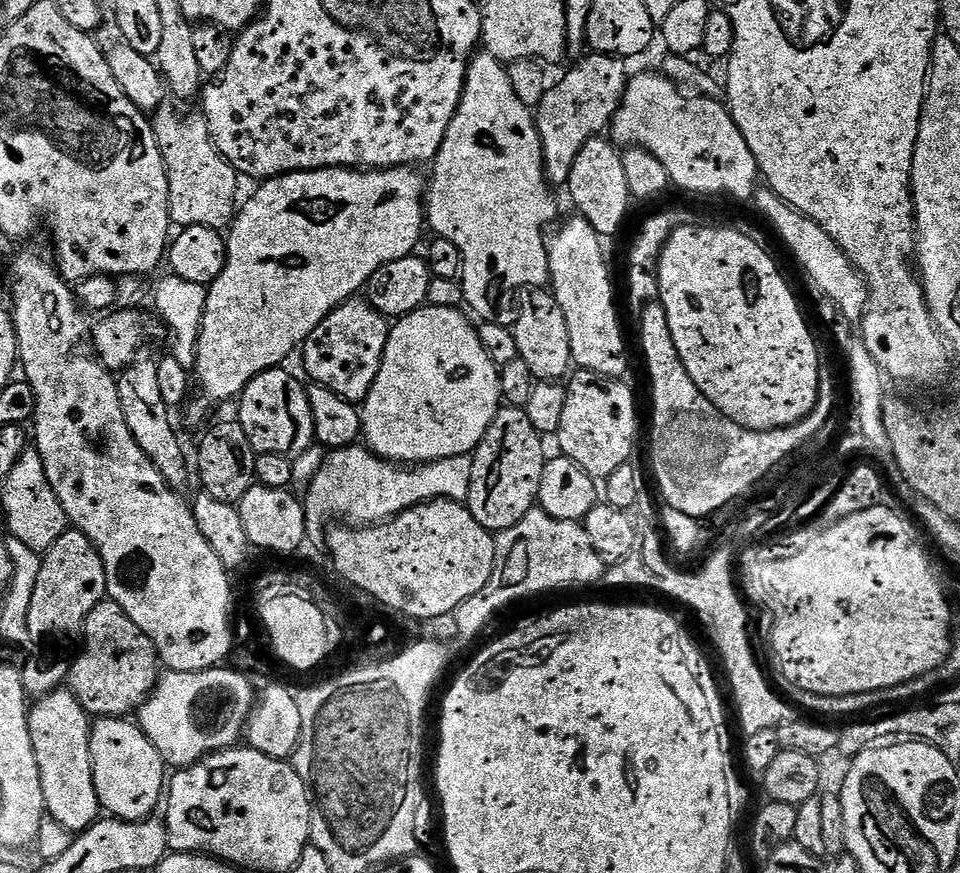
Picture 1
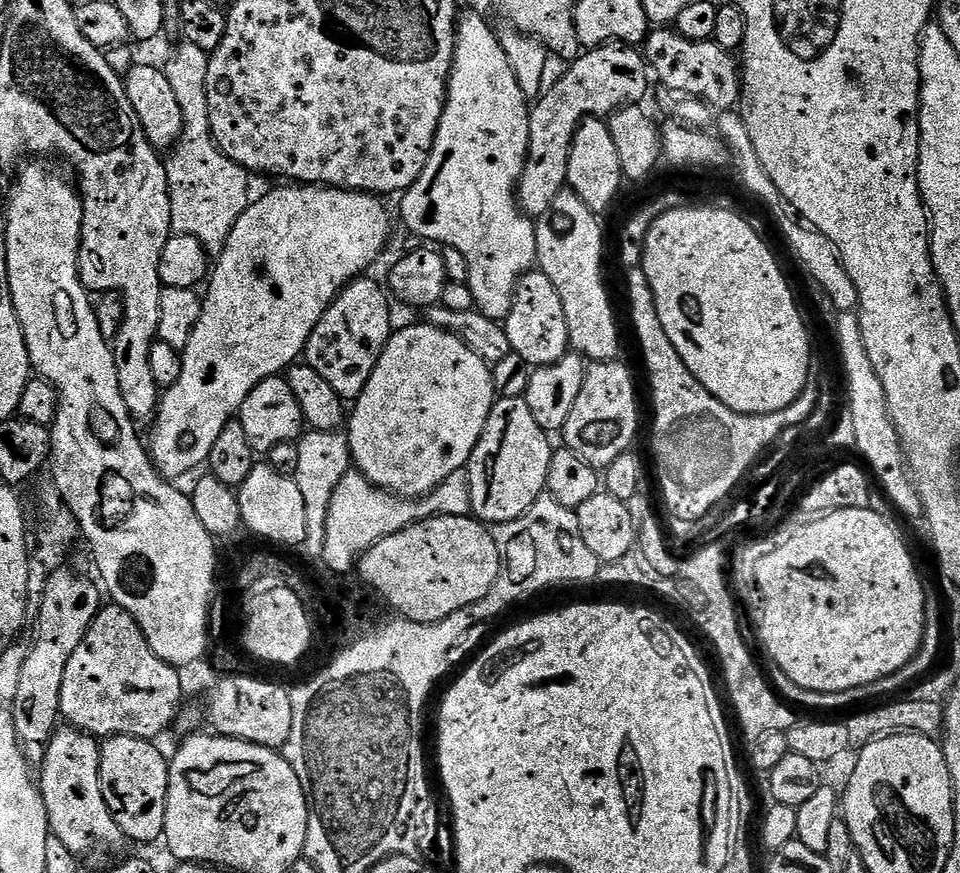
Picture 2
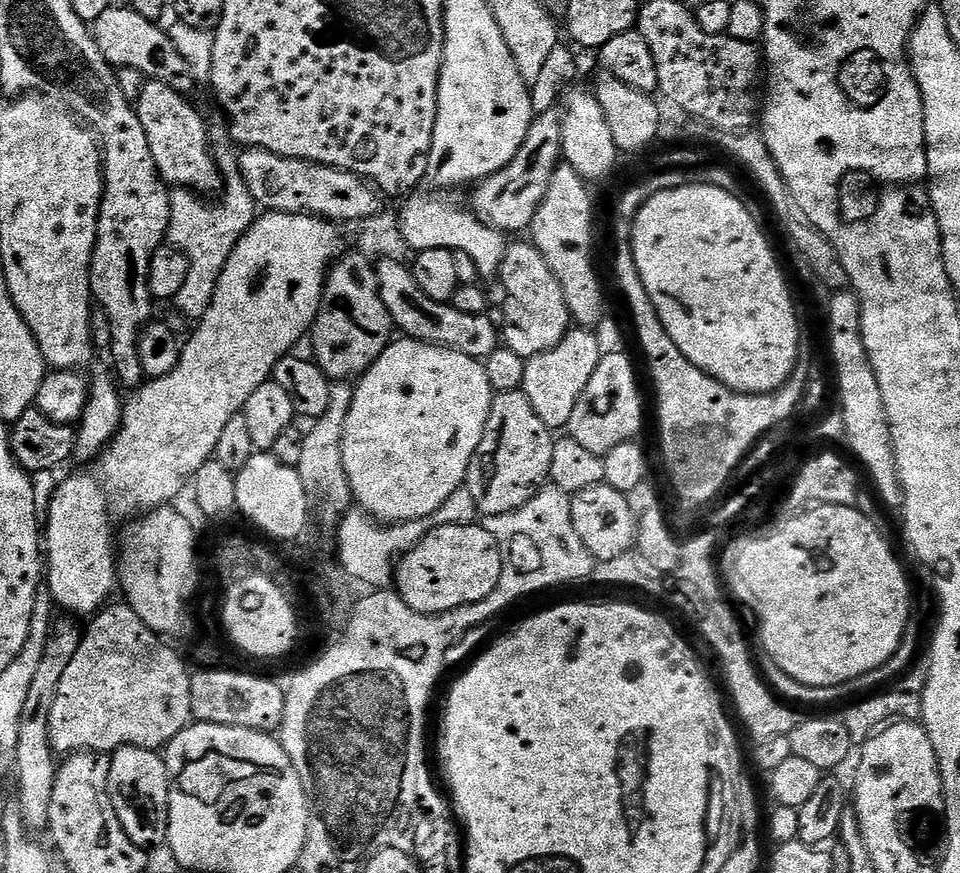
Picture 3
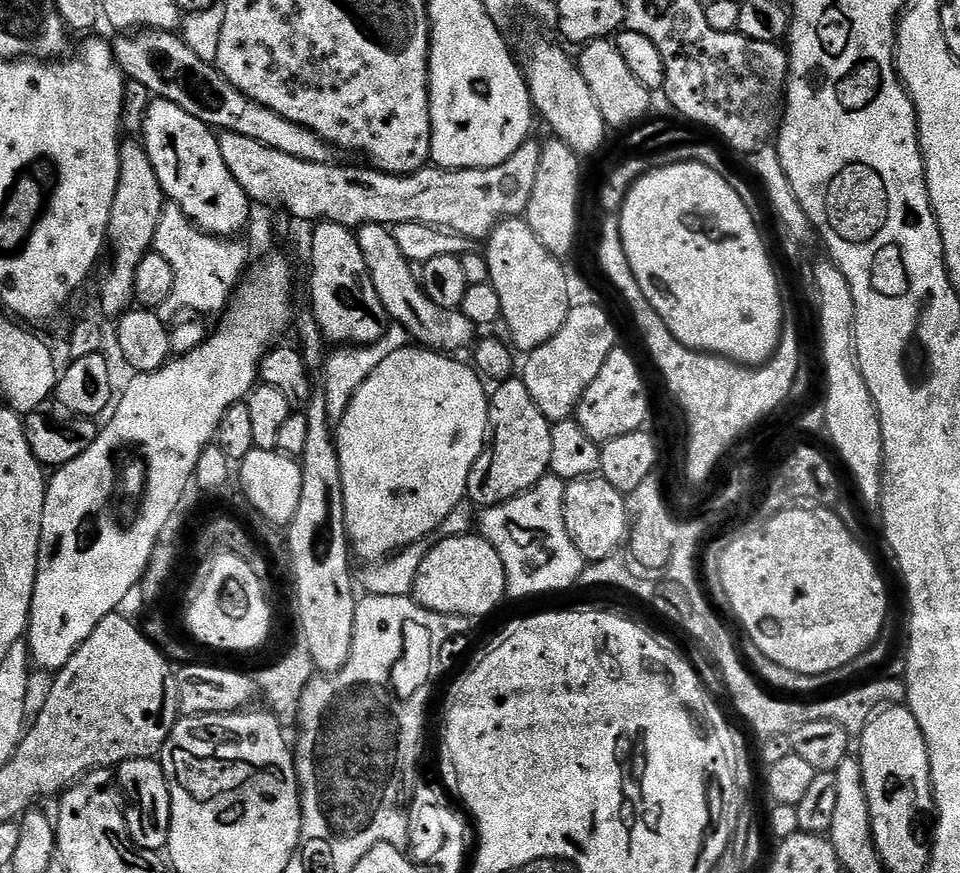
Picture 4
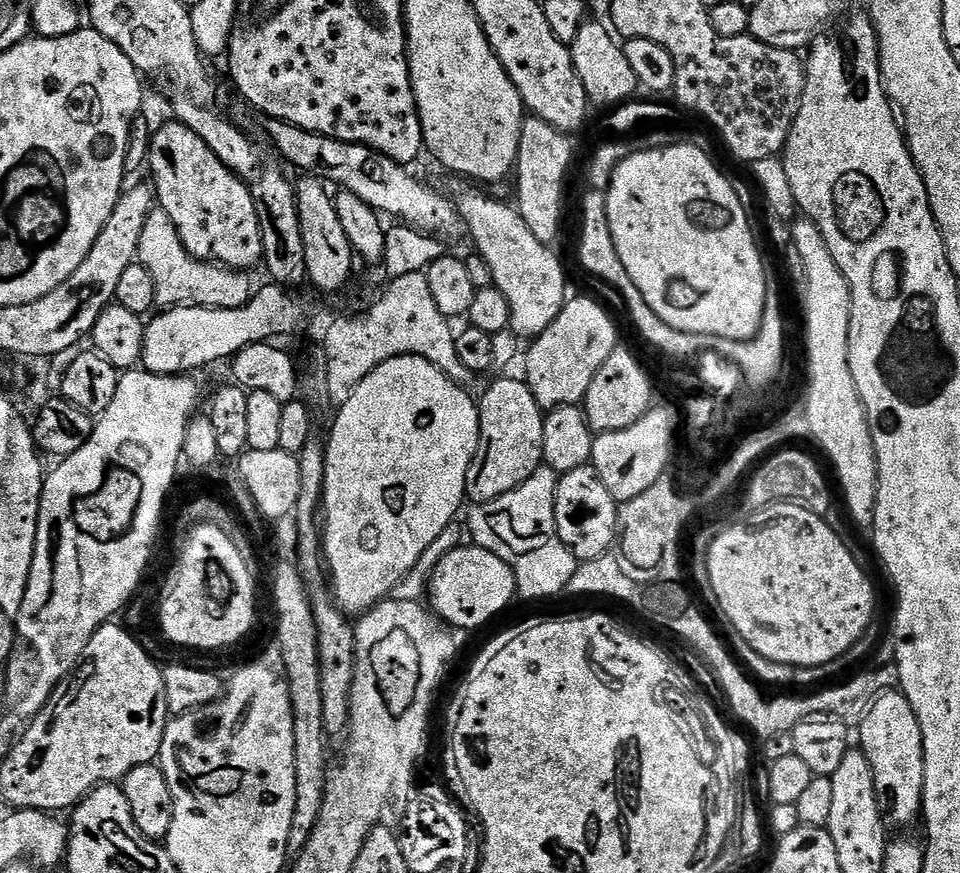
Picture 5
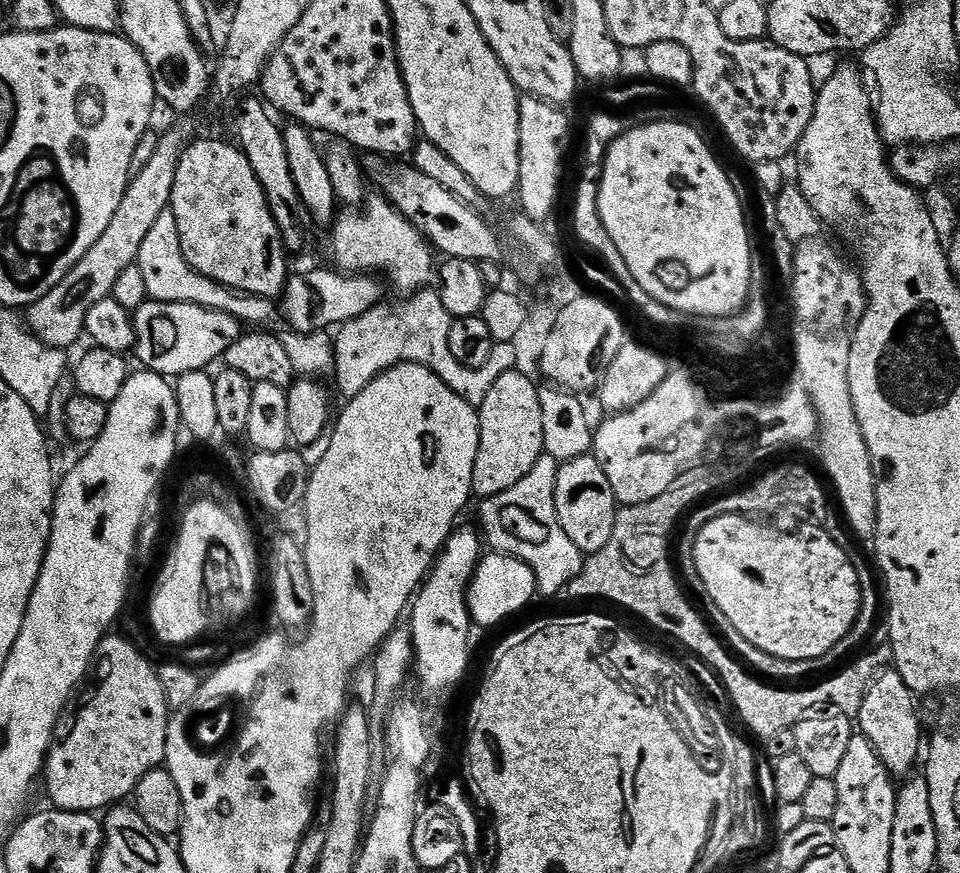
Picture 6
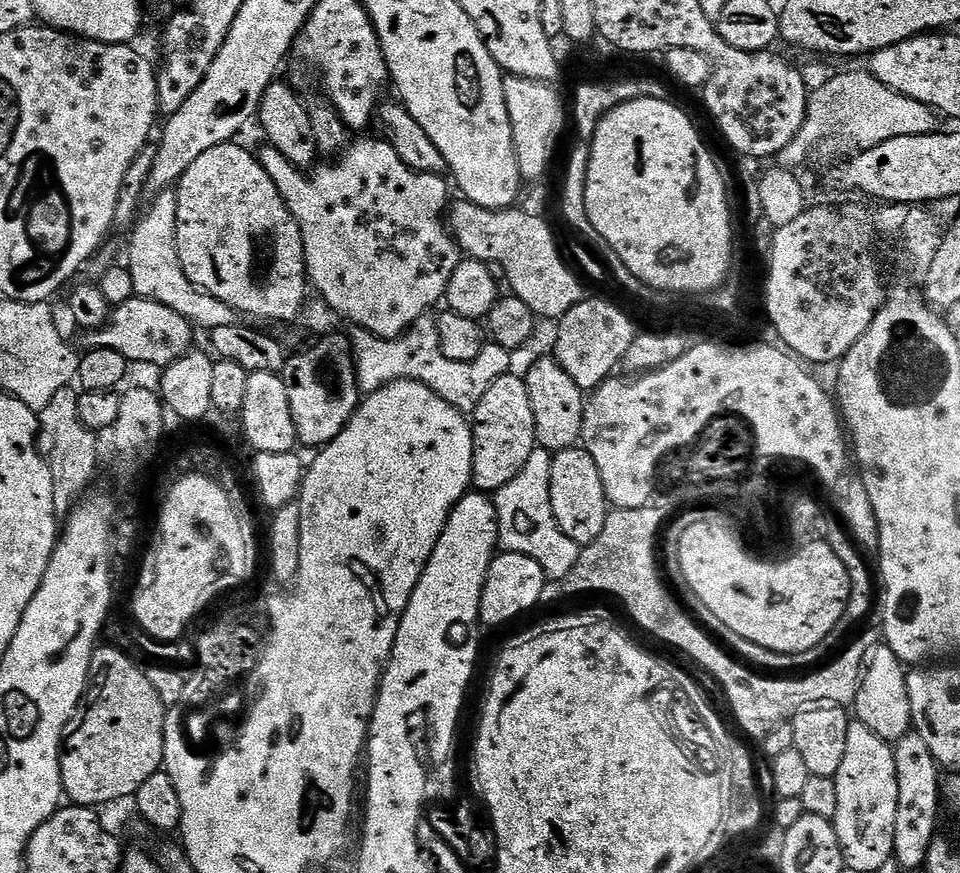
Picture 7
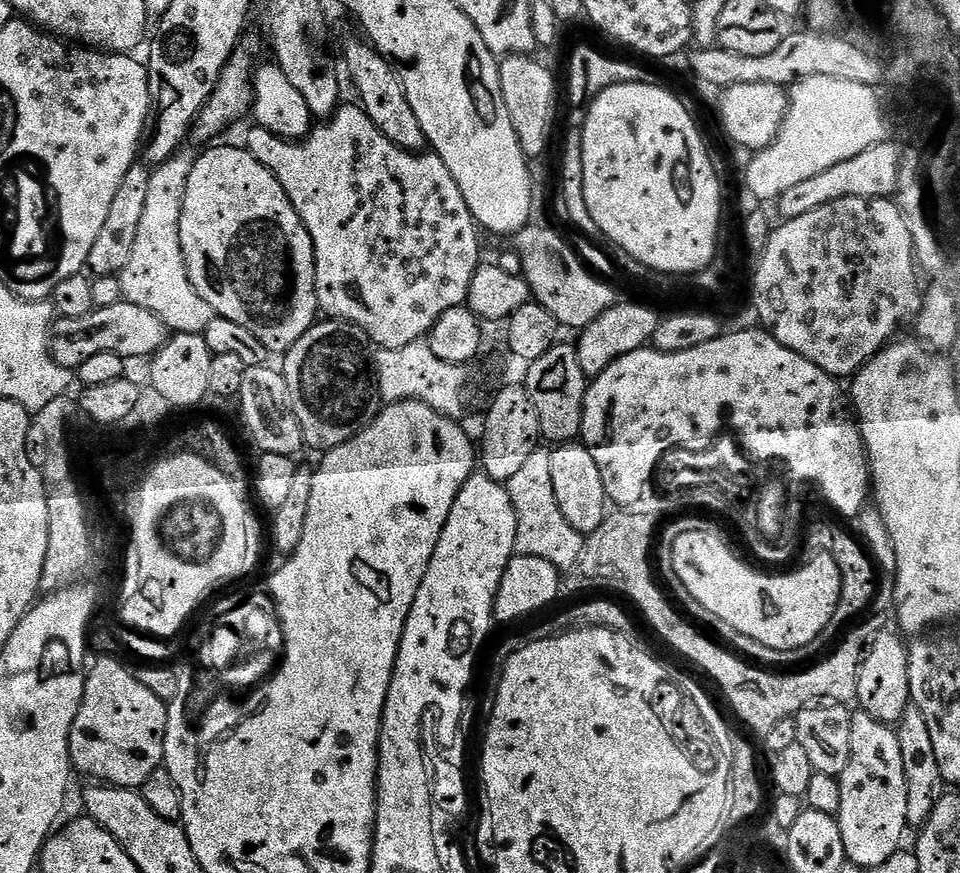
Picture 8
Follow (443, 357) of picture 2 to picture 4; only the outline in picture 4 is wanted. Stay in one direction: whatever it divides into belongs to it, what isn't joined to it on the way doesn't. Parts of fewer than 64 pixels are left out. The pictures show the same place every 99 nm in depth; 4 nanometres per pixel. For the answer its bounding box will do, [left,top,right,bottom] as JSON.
[335,346,490,562]

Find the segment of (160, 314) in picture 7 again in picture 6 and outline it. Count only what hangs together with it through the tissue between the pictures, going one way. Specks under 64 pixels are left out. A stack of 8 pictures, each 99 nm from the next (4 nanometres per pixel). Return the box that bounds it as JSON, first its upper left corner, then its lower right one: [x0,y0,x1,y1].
[134,300,242,378]

